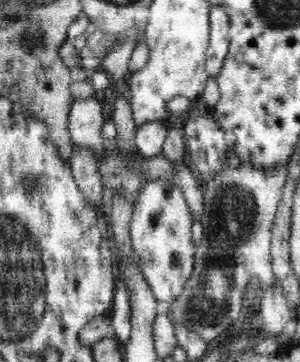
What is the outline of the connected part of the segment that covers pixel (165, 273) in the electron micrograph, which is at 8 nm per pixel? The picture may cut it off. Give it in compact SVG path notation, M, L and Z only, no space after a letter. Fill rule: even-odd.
M162 179L149 180L133 206L130 238L133 253L139 260L139 268L156 300L173 303L180 297L183 286L193 273L193 216L181 189L173 182Z

